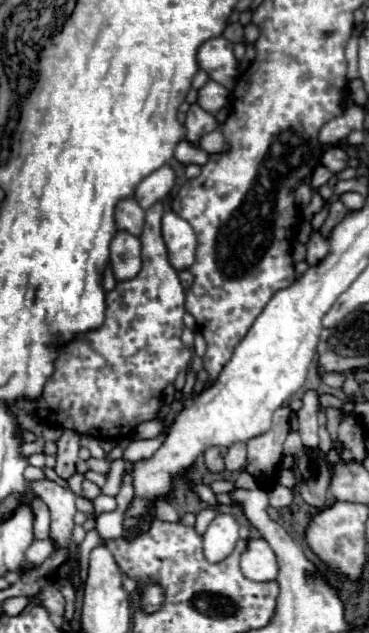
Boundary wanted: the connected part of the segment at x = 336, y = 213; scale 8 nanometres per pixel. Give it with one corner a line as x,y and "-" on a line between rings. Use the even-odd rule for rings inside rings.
334,201
332,207
330,207
330,215
328,215
328,219
324,221
324,225
320,227
320,231
322,231
324,235
330,235
332,227
334,227
338,221
342,221
342,217
344,217
346,213
348,213
348,209
346,209
340,201

